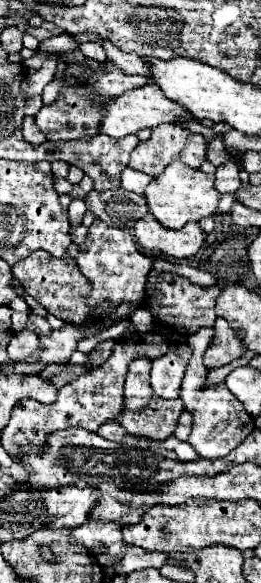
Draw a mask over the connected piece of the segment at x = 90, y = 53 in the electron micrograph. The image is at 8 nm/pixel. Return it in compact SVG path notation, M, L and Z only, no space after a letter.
M80 43L78 49L80 49L88 59L94 59L94 61L98 61L98 63L102 63L102 61L106 59L104 49L102 49L100 43Z

